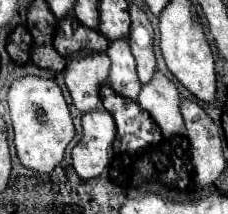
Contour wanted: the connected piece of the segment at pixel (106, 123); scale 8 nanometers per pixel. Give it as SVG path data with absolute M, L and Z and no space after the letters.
M107 110L83 114L83 138L73 148L73 168L81 180L97 178L109 166L115 120Z

